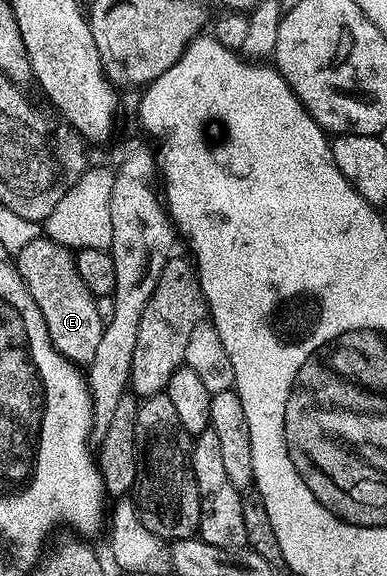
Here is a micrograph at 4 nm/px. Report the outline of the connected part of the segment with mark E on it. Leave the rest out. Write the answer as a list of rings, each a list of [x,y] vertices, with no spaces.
[[[40,238],[17,254],[17,267],[33,302],[37,302],[37,310],[41,310],[41,318],[45,318],[47,333],[55,349],[75,366],[91,365],[93,354],[97,354],[97,346],[101,343],[105,322],[97,314],[96,296],[85,282],[81,282],[81,274],[77,274],[72,249]]]

